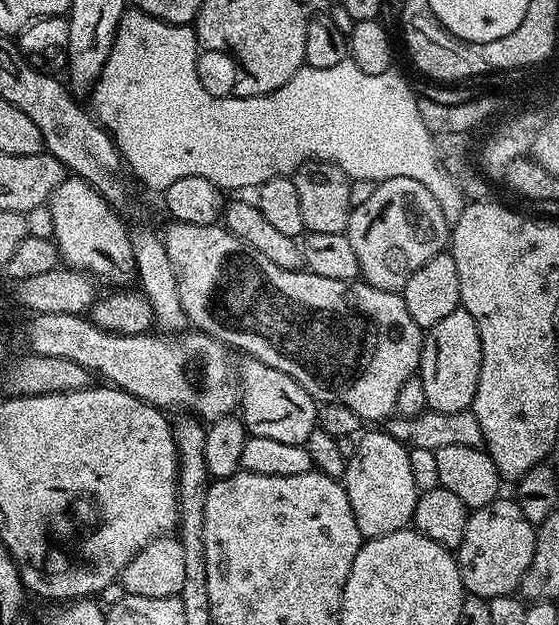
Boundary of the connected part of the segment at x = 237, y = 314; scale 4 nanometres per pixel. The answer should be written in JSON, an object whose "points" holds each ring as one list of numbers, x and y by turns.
{"points":[[172,221,165,229,162,229,162,236,166,255,170,258,170,267,174,267,174,279,178,283,180,302,184,313,188,316,189,326,193,330,209,333,211,337,224,342,233,350,241,349,244,355,247,355,251,360,261,361,286,375,290,375,290,379,297,381,311,397,316,398,317,402,333,401,334,403,342,403,342,407,350,407,350,411,354,411,354,415,358,415,361,422,381,421,384,423,396,413,398,391,402,391,402,383,406,383,406,379,417,376,420,356,422,355,422,343,424,342,424,333,418,327,418,323,414,323,414,319,410,319,410,311,406,311,406,303,400,293,382,291,378,287,369,285,363,279,354,281,326,279,322,275,314,275,299,269,283,269,278,267,278,263,270,263,270,259,266,259,266,255,262,255,262,251,242,243,242,239,238,239,220,223,195,225,194,223]]}

